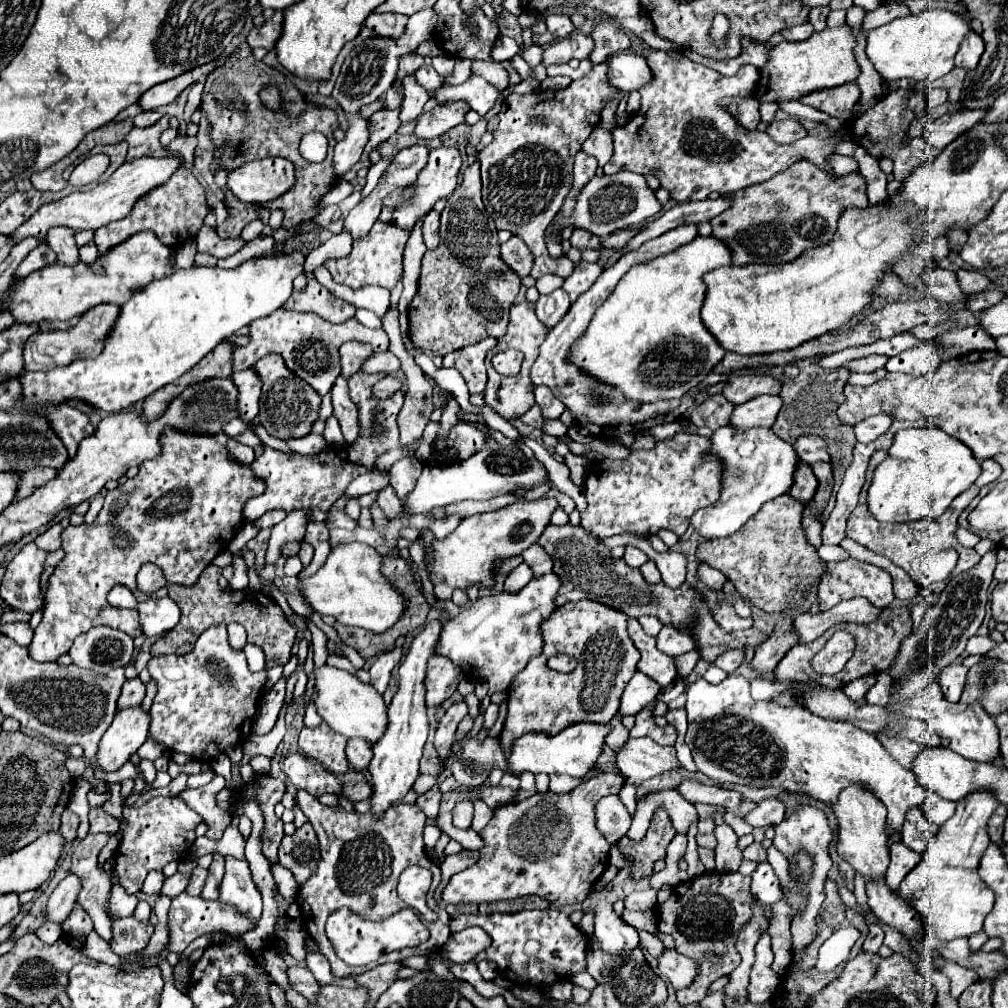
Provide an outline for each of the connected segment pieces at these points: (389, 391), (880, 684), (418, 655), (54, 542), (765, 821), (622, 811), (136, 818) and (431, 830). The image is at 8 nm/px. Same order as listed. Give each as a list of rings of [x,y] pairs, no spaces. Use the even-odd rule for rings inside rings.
[[[388,375],[372,388],[372,392],[377,399],[384,400],[401,390],[401,387],[402,384],[398,378]]]
[[[881,672],[881,674],[877,674],[877,684],[869,690],[869,694],[865,696],[865,700],[867,700],[869,704],[885,706],[887,702],[893,700],[889,690],[891,690],[891,678],[889,678],[885,672]]]
[[[433,620],[429,622],[421,634],[413,640],[409,654],[403,658],[399,666],[399,690],[389,706],[389,726],[381,740],[373,746],[373,760],[369,762],[367,770],[371,774],[373,782],[373,794],[369,798],[371,810],[369,814],[373,818],[383,818],[385,810],[401,800],[413,786],[413,782],[419,776],[419,760],[421,750],[427,740],[429,722],[427,722],[427,706],[425,706],[425,672],[427,672],[427,660],[433,656],[435,642],[441,632],[441,622]]]
[[[53,524],[47,532],[43,532],[43,534],[39,534],[39,536],[37,536],[35,544],[37,544],[41,550],[55,552],[55,550],[59,550],[59,548],[61,548],[61,532],[63,532],[61,524]]]
[[[779,798],[761,800],[759,806],[745,818],[751,826],[777,826],[785,818],[785,804]]]
[[[603,796],[595,806],[595,828],[607,838],[609,844],[615,844],[627,834],[631,826],[631,816],[619,796]]]
[[[157,796],[145,802],[141,808],[123,808],[123,818],[127,820],[127,826],[123,830],[121,844],[117,848],[117,854],[123,856],[129,862],[129,868],[123,876],[119,876],[119,884],[125,888],[127,894],[137,894],[141,890],[141,884],[151,870],[163,870],[165,864],[173,860],[183,860],[185,854],[191,850],[195,842],[195,828],[203,820],[195,810],[191,810],[179,796]]]
[[[431,824],[425,826],[425,830],[423,830],[423,840],[425,840],[425,846],[427,846],[427,848],[433,848],[435,842],[439,840],[439,836],[441,836],[441,830],[439,830],[437,826],[431,826]]]

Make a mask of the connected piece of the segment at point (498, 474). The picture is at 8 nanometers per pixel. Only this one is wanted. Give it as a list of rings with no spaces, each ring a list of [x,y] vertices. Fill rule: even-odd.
[[[487,440],[483,450],[463,462],[455,462],[451,466],[425,466],[415,488],[401,504],[399,518],[413,514],[433,514],[435,518],[441,518],[445,516],[445,506],[449,504],[457,504],[461,500],[489,500],[501,494],[509,494],[519,486],[533,490],[545,484],[545,478],[547,470],[537,458],[527,458],[517,448],[501,448],[493,440]]]

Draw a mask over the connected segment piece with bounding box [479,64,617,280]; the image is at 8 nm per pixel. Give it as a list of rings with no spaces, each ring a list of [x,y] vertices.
[[[607,64],[593,66],[589,74],[557,92],[539,90],[525,96],[509,92],[497,114],[499,126],[493,132],[493,142],[479,152],[485,210],[495,220],[497,230],[509,230],[529,246],[535,256],[531,270],[535,280],[543,274],[567,278],[575,268],[571,260],[553,260],[543,236],[571,190],[573,158],[599,124],[599,114],[615,92],[607,84]]]

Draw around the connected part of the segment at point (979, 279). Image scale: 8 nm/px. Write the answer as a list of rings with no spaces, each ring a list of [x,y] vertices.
[[[957,270],[957,282],[965,294],[977,294],[989,288],[989,278],[979,270]]]

